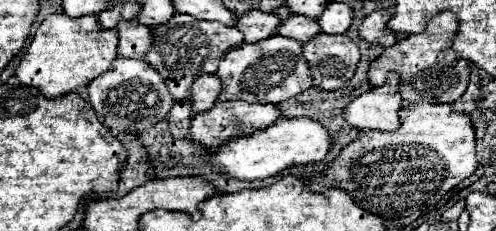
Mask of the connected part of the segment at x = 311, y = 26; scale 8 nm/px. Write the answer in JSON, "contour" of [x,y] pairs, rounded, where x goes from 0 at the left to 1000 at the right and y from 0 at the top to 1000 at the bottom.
{"contour":[[[587,69],[563,113],[563,147],[603,173],[603,182],[619,182],[619,173],[631,173],[639,147],[647,147],[647,130],[643,130],[643,95],[635,78]]]}

